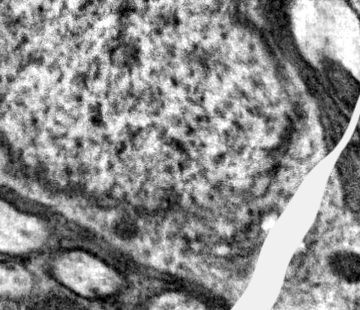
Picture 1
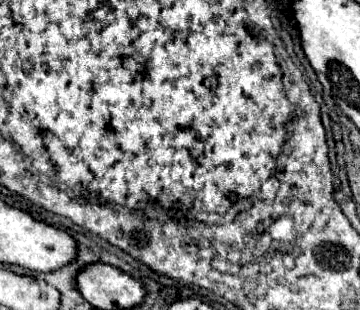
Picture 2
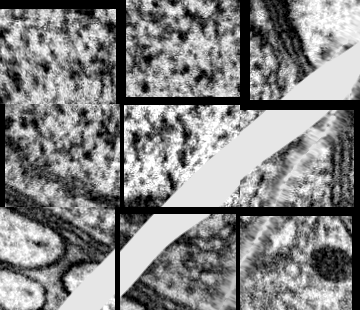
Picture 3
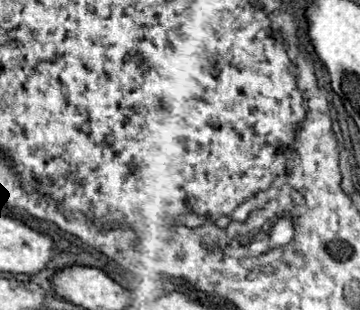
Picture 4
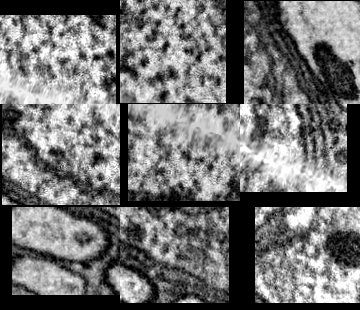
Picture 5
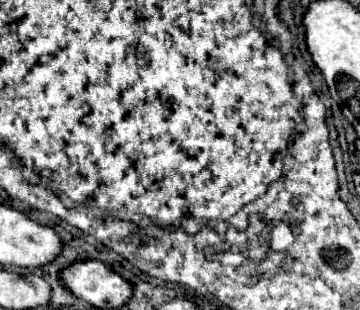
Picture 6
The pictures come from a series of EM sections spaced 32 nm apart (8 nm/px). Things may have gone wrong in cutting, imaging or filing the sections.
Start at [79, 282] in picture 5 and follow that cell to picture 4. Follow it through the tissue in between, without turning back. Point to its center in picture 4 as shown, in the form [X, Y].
[3, 295]

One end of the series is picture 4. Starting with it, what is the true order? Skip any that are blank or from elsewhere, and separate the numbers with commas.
4, 6, 1, 2, 3, 5

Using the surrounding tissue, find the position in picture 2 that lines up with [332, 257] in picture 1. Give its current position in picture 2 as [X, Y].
[319, 248]

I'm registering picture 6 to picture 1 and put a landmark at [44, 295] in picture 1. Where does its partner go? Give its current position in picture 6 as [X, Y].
[65, 309]

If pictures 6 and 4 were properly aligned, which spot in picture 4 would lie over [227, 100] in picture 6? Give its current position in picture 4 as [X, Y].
[228, 93]

